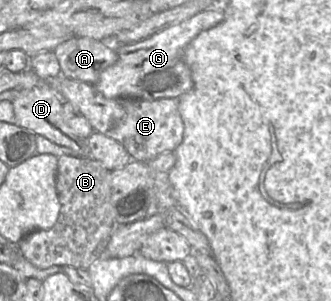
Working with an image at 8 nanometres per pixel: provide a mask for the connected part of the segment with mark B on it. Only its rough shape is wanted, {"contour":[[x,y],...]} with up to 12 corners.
{"contour":[[58,157],[57,221],[18,243],[39,269],[88,269],[118,225],[111,171]]}

